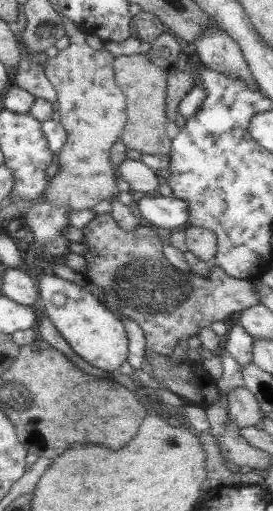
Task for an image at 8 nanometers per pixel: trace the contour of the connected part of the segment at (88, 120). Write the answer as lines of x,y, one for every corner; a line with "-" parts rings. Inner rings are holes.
63,18
62,23
69,44
65,49
57,50
55,54
48,56
42,65
45,78
56,92
58,122
65,129
67,139
57,152
58,170
47,182
47,188
43,190
43,199
51,205
69,205
71,210
93,210
99,202
116,196
119,192
115,185
116,167
112,165
109,157
109,148
119,142
123,125
127,122
125,95
113,80
112,62
115,56
105,49
93,50
87,46
84,41
85,32
78,31
68,18

